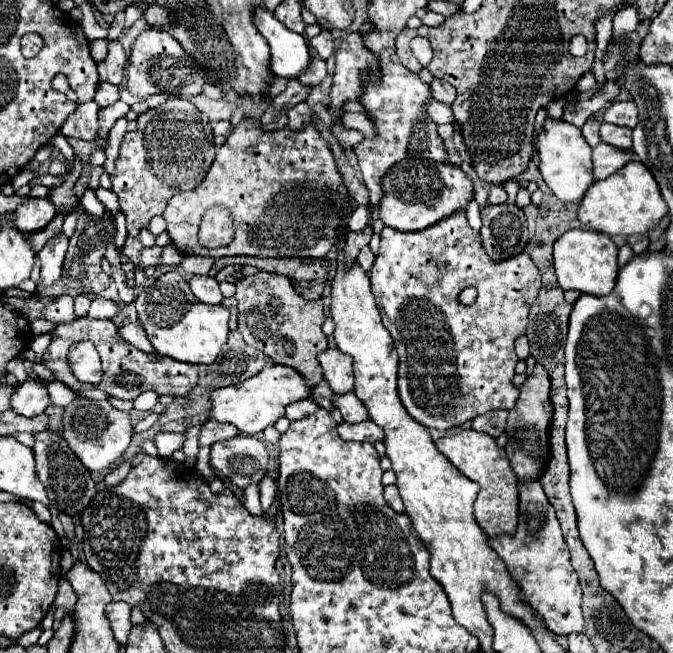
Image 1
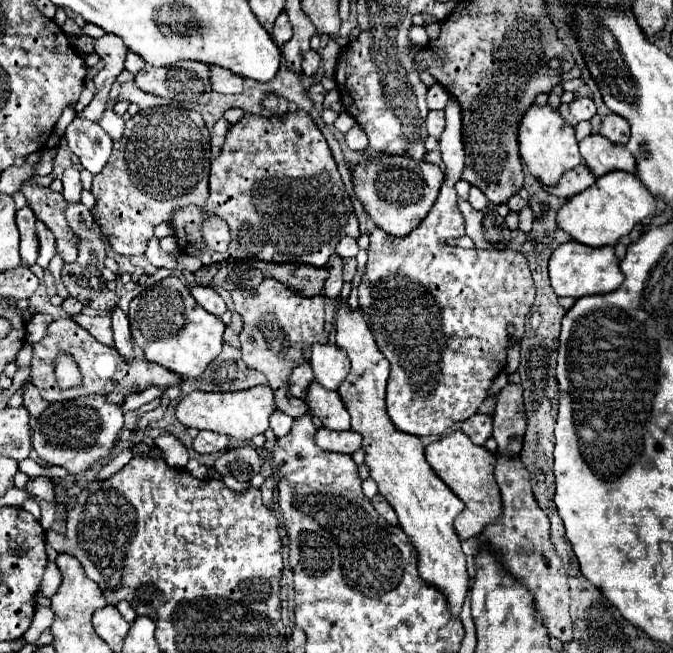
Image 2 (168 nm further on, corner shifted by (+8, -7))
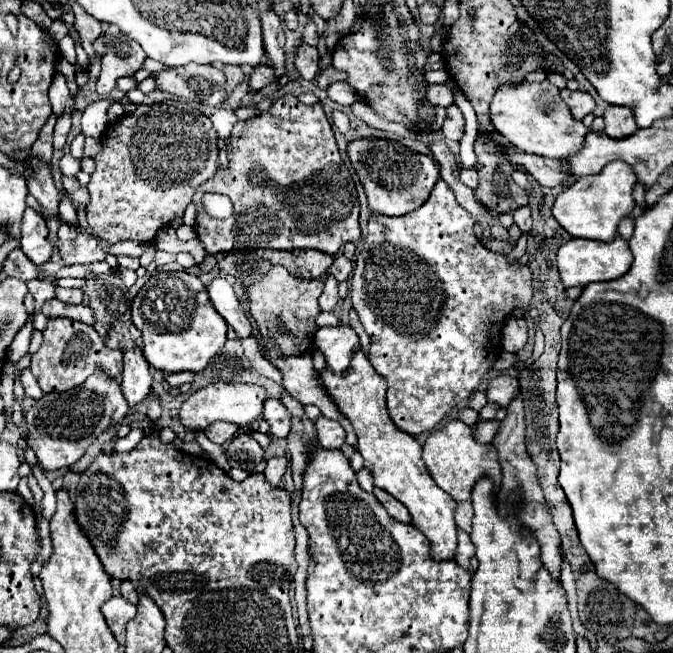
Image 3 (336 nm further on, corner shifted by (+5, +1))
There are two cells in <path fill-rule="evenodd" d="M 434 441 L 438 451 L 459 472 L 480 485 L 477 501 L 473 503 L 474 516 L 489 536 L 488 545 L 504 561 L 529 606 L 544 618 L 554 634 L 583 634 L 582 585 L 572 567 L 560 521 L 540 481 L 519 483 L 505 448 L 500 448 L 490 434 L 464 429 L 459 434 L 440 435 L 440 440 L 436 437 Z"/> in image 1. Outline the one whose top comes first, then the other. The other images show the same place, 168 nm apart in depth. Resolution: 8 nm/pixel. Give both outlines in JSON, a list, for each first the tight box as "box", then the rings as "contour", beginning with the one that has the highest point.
[{"box":[434,429,519,538],"contour":[[[464,429],[459,432],[459,434],[440,435],[440,440],[436,437],[434,441],[438,451],[441,452],[443,456],[446,456],[459,472],[464,474],[469,480],[474,480],[474,482],[480,485],[477,501],[473,503],[473,507],[474,516],[482,530],[484,530],[484,533],[487,534],[489,538],[496,538],[502,535],[514,535],[519,519],[519,481],[514,470],[512,470],[512,465],[510,464],[510,459],[506,454],[505,448],[500,448],[497,444],[497,439],[492,438],[490,434],[477,432],[473,429]]]},{"box":[488,481,584,636],"contour":[[[540,481],[519,483],[519,519],[514,535],[489,538],[488,545],[504,561],[508,572],[519,584],[524,598],[554,634],[567,636],[584,633],[583,590],[578,572],[571,563],[561,524]]]}]

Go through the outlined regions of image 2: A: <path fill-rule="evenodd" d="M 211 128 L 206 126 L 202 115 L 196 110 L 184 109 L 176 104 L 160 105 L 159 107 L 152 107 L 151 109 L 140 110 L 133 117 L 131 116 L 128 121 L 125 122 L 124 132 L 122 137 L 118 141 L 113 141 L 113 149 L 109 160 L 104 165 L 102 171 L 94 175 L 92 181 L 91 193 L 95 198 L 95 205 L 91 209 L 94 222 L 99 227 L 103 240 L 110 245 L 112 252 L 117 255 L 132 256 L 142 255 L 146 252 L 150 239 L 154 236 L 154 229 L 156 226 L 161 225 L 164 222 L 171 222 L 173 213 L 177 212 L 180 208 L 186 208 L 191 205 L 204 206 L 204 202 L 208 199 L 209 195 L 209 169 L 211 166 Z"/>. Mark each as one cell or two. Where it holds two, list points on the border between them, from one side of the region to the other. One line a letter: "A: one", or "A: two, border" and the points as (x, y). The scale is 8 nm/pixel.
A: one

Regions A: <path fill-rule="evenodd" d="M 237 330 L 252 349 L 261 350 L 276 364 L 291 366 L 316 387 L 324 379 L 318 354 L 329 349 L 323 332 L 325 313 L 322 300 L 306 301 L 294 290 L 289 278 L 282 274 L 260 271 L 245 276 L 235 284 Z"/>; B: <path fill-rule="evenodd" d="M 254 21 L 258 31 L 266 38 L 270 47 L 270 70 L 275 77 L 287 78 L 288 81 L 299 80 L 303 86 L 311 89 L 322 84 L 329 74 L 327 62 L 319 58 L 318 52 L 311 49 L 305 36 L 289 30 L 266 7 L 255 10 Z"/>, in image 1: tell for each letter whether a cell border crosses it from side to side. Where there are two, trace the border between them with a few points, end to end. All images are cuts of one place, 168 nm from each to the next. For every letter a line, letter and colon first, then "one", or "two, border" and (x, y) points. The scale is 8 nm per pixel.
A: one
B: two, border (311, 49), (312, 59), (309, 62), (309, 66), (298, 79)

